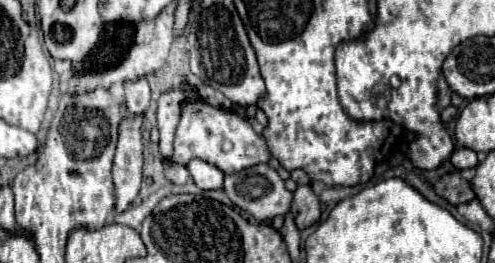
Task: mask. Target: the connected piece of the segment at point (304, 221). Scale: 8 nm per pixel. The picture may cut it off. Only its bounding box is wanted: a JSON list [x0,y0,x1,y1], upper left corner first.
[292,185,320,229]

